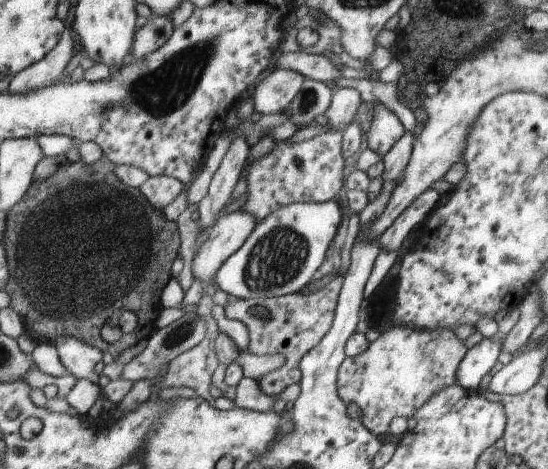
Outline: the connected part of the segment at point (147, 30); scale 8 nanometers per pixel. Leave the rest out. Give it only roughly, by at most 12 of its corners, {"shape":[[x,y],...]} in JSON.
{"shape":[[152,16],[135,32],[132,53],[143,60],[174,32],[172,20]]}

